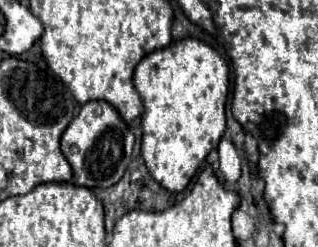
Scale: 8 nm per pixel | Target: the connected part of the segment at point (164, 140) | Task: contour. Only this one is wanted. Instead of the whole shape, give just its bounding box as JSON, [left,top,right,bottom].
[133,38,229,192]

